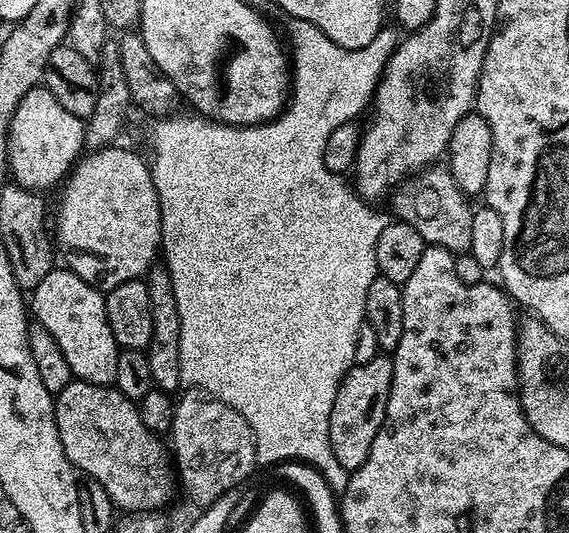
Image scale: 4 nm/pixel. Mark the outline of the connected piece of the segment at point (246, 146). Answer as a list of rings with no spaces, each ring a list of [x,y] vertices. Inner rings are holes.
[[[290,19],[290,20],[289,20],[289,21],[288,21],[288,23],[289,23],[289,38],[290,38],[290,40],[291,40],[291,41],[292,41],[292,42],[293,42],[293,44],[294,44],[294,48],[293,48],[293,60],[292,60],[292,56],[291,56],[291,72],[292,72],[292,75],[293,75],[293,76],[294,76],[294,77],[295,77],[295,79],[294,79],[294,80],[293,80],[293,81],[292,81],[292,84],[291,84],[291,99],[290,99],[290,100],[289,100],[289,101],[288,101],[288,104],[287,104],[287,107],[286,107],[286,108],[285,108],[285,109],[284,109],[284,110],[283,110],[283,111],[281,111],[281,113],[280,113],[280,114],[278,114],[278,115],[277,115],[277,116],[276,116],[276,118],[274,118],[274,119],[273,119],[273,120],[268,120],[268,121],[267,121],[267,122],[266,122],[266,123],[265,123],[265,124],[222,124],[222,123],[221,123],[221,121],[219,121],[219,120],[211,120],[211,119],[208,119],[208,118],[206,118],[206,117],[204,117],[204,116],[202,116],[202,115],[200,115],[200,114],[192,114],[192,115],[193,115],[193,116],[181,116],[181,115],[182,115],[182,114],[170,114],[170,115],[168,115],[168,116],[166,116],[166,117],[164,117],[164,118],[161,118],[161,119],[158,119],[158,120],[157,120],[157,121],[156,121],[156,123],[154,123],[154,124],[157,124],[157,125],[155,125],[155,126],[154,126],[154,128],[153,128],[153,133],[151,133],[151,134],[150,134],[150,136],[149,136],[149,152],[150,152],[150,154],[151,154],[151,155],[153,155],[153,157],[151,157],[151,158],[150,158],[150,157],[148,157],[148,160],[147,160],[147,163],[148,163],[148,166],[149,166],[149,172],[150,172],[150,173],[151,173],[151,174],[152,174],[152,176],[153,176],[153,185],[154,185],[154,186],[155,186],[155,190],[156,190],[156,191],[157,191],[157,197],[158,197],[158,198],[159,198],[159,206],[160,206],[160,207],[161,207],[161,248],[162,248],[162,249],[163,249],[163,267],[164,267],[164,268],[165,268],[165,269],[167,269],[167,271],[169,271],[169,277],[170,277],[170,278],[171,278],[171,286],[172,286],[172,287],[173,287],[173,293],[174,293],[174,294],[175,294],[175,306],[179,306],[179,370],[180,370],[180,371],[181,371],[181,382],[182,382],[182,385],[185,385],[185,386],[188,386],[188,387],[189,387],[189,388],[204,388],[204,389],[205,389],[205,391],[206,391],[206,392],[210,392],[210,393],[211,393],[211,394],[212,394],[212,396],[214,396],[214,397],[215,397],[215,398],[219,398],[219,402],[227,402],[227,406],[231,406],[231,410],[235,410],[235,411],[236,411],[236,412],[238,412],[238,413],[239,413],[239,414],[243,414],[243,418],[244,418],[244,419],[245,419],[245,421],[246,421],[246,422],[247,422],[247,426],[251,426],[251,434],[252,434],[252,435],[253,435],[253,437],[254,437],[254,438],[255,438],[255,450],[256,450],[256,451],[257,451],[257,462],[258,462],[258,465],[261,465],[261,466],[264,466],[264,464],[272,464],[272,466],[277,466],[277,465],[279,465],[279,464],[281,464],[281,462],[282,462],[282,461],[301,461],[301,463],[302,463],[302,464],[307,464],[307,465],[309,465],[309,466],[310,466],[310,467],[312,467],[312,468],[316,468],[316,469],[317,469],[317,471],[318,471],[318,472],[321,472],[321,474],[322,474],[322,476],[323,476],[323,478],[324,478],[324,479],[325,479],[325,480],[326,480],[326,482],[328,482],[328,483],[329,483],[329,486],[330,486],[330,489],[331,489],[331,490],[332,490],[332,492],[333,492],[333,493],[335,493],[335,494],[340,494],[340,493],[342,493],[342,492],[345,492],[345,491],[346,491],[346,490],[347,490],[347,482],[348,482],[348,481],[349,481],[349,477],[350,477],[350,475],[351,475],[351,474],[350,474],[350,472],[348,472],[348,471],[347,471],[347,469],[345,469],[345,468],[344,468],[344,467],[343,467],[343,466],[339,466],[339,462],[338,462],[338,460],[336,460],[336,459],[335,459],[335,450],[331,450],[331,438],[330,438],[330,437],[329,437],[329,423],[330,423],[330,422],[331,422],[331,406],[335,406],[335,394],[336,394],[336,393],[337,393],[337,391],[338,391],[338,390],[339,390],[339,386],[340,386],[340,385],[341,385],[341,379],[342,379],[342,378],[344,378],[344,376],[346,376],[346,374],[347,374],[347,373],[348,373],[348,372],[349,372],[349,369],[350,369],[350,368],[352,368],[352,367],[353,367],[353,365],[354,365],[354,363],[355,363],[355,361],[356,361],[356,360],[357,360],[357,359],[358,359],[358,356],[357,356],[357,339],[359,339],[359,338],[360,338],[360,336],[361,336],[361,328],[362,328],[362,332],[363,332],[363,325],[364,325],[364,324],[365,324],[365,323],[366,323],[366,318],[365,318],[365,303],[366,303],[366,302],[367,302],[367,290],[368,290],[368,288],[370,288],[370,287],[371,287],[371,282],[372,282],[372,281],[373,281],[373,280],[374,280],[374,278],[376,278],[376,277],[377,277],[377,276],[378,276],[378,274],[379,274],[379,273],[378,273],[378,270],[377,270],[377,243],[378,243],[378,242],[379,242],[379,234],[380,234],[380,233],[381,233],[381,232],[382,232],[382,230],[383,230],[383,229],[385,229],[385,226],[386,226],[386,223],[387,223],[387,220],[386,220],[386,217],[385,217],[385,218],[383,218],[383,217],[381,217],[381,216],[380,216],[380,214],[379,214],[379,213],[377,213],[377,212],[372,212],[372,210],[371,210],[371,209],[369,209],[369,208],[372,208],[372,207],[370,207],[370,205],[369,205],[369,204],[368,204],[368,203],[366,203],[366,201],[364,201],[364,200],[362,200],[362,199],[361,199],[361,197],[360,197],[360,196],[358,196],[358,195],[357,195],[357,193],[356,193],[356,191],[355,191],[355,188],[354,188],[354,185],[353,185],[353,184],[352,184],[352,183],[350,183],[350,181],[349,181],[349,184],[348,184],[348,182],[347,182],[347,181],[345,181],[345,179],[346,179],[346,177],[345,177],[345,176],[344,176],[344,175],[341,175],[341,174],[338,174],[338,173],[335,173],[335,172],[332,172],[332,171],[331,171],[331,170],[327,170],[327,166],[326,166],[326,165],[325,165],[325,163],[324,163],[324,162],[323,162],[323,150],[324,150],[324,149],[325,149],[325,147],[326,147],[326,146],[327,146],[327,138],[328,138],[328,137],[329,137],[329,135],[330,135],[330,134],[331,134],[331,130],[336,130],[336,128],[337,128],[337,127],[339,127],[339,126],[343,126],[343,125],[344,125],[344,124],[347,124],[347,123],[350,123],[350,122],[353,122],[353,121],[356,121],[356,120],[357,120],[357,119],[358,119],[358,118],[357,118],[357,117],[356,117],[356,116],[357,116],[357,115],[359,115],[359,114],[360,114],[360,112],[361,112],[361,111],[363,111],[363,110],[364,110],[364,108],[365,108],[365,111],[366,111],[366,108],[367,108],[367,107],[368,107],[368,106],[369,106],[369,105],[370,105],[370,102],[371,102],[371,101],[372,101],[372,98],[373,98],[373,93],[374,93],[374,92],[376,92],[376,91],[377,91],[377,84],[378,84],[378,83],[379,83],[379,82],[380,82],[380,81],[381,81],[381,75],[382,75],[382,74],[383,74],[383,73],[385,73],[385,67],[386,67],[386,66],[387,66],[387,65],[389,65],[389,59],[391,59],[391,58],[392,58],[392,57],[393,57],[393,52],[394,52],[394,50],[395,50],[395,49],[396,49],[396,48],[398,48],[398,47],[399,47],[399,46],[400,46],[400,45],[401,45],[401,42],[402,42],[402,39],[403,39],[403,32],[402,32],[402,29],[401,29],[401,28],[400,28],[400,27],[397,27],[397,26],[392,26],[392,27],[393,27],[393,28],[389,28],[389,26],[383,26],[383,27],[381,27],[381,29],[380,29],[380,30],[379,30],[379,34],[378,34],[378,35],[377,35],[377,36],[376,36],[376,37],[375,37],[375,39],[373,39],[373,41],[372,41],[372,42],[370,42],[370,44],[368,44],[368,45],[367,45],[367,46],[363,46],[363,47],[362,47],[362,48],[344,48],[344,47],[343,47],[343,46],[339,46],[339,45],[338,45],[338,44],[336,44],[336,43],[335,43],[335,42],[331,42],[331,38],[327,38],[327,34],[323,34],[323,30],[319,30],[319,26],[315,26],[315,25],[314,25],[314,24],[312,24],[312,23],[311,23],[311,22],[307,22],[307,21],[306,21],[306,20],[295,20],[295,19]]]

